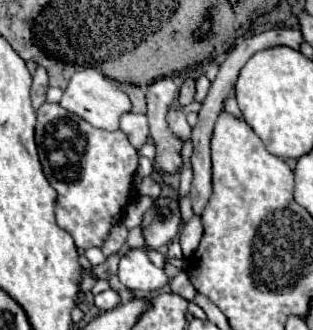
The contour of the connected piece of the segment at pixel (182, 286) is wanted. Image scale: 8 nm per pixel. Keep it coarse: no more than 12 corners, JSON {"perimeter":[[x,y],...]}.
{"perimeter":[[181,270],[171,280],[171,292],[193,300],[197,290]]}

